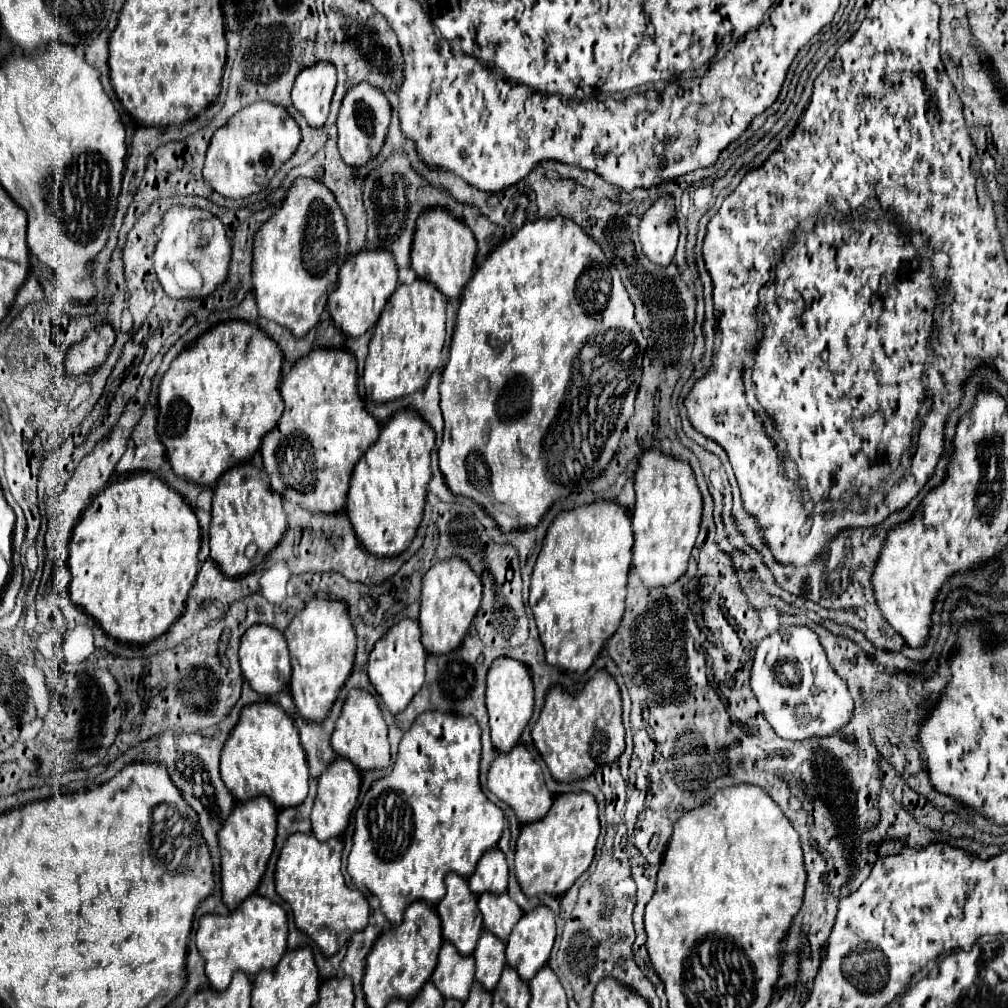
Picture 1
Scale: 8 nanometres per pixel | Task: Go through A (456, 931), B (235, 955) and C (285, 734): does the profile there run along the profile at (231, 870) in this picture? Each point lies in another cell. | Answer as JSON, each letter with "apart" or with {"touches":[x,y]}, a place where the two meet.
{"A":"apart","B":{"touches":[243,901]},"C":{"touches":[260,796]}}

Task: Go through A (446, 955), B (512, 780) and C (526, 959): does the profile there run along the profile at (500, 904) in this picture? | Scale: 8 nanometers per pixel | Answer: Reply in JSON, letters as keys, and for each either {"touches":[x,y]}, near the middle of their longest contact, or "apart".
{"A":"apart","B":"apart","C":{"touches":[515,925]}}

